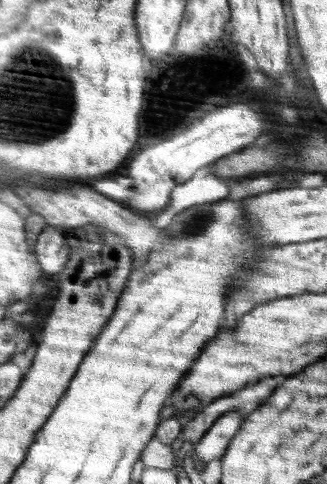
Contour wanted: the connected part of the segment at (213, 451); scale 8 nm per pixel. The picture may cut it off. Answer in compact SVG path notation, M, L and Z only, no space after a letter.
M226 412L194 444L196 458L207 464L210 460L224 456L232 438L238 432L238 412Z

